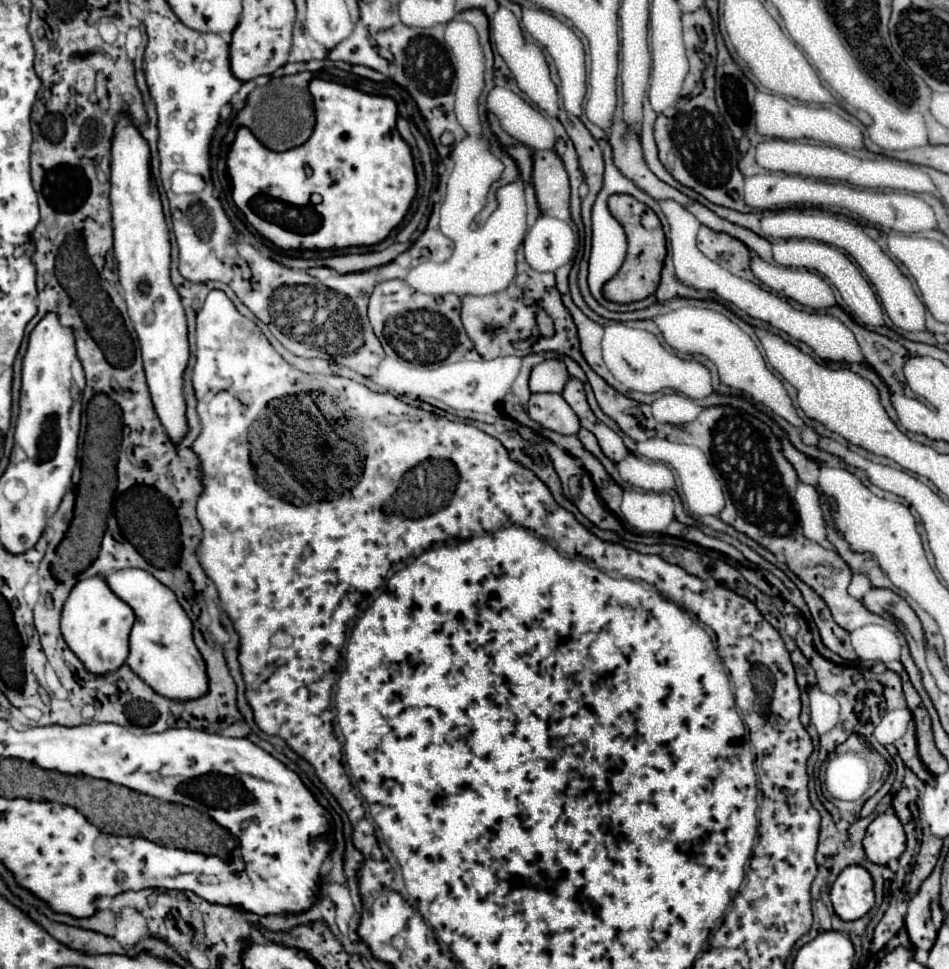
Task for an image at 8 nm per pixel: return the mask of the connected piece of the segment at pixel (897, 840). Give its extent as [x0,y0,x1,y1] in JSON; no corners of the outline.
[864,811,906,865]

